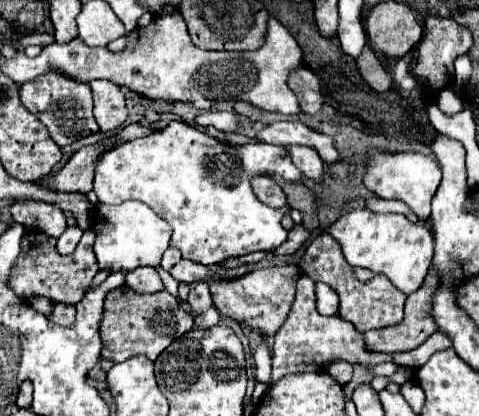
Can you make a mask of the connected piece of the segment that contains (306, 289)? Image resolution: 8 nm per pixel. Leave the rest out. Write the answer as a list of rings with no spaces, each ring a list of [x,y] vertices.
[[[301,276],[297,280],[297,294],[293,308],[283,324],[283,328],[275,334],[275,344],[273,344],[273,374],[271,374],[271,384],[275,384],[279,378],[285,374],[293,372],[319,372],[327,370],[327,366],[333,360],[349,360],[351,364],[361,364],[361,366],[377,366],[381,362],[395,362],[399,366],[409,366],[409,368],[421,368],[435,352],[451,348],[449,336],[443,332],[435,332],[425,340],[419,348],[409,350],[409,352],[397,352],[397,354],[377,354],[369,348],[365,348],[365,338],[361,332],[353,328],[351,322],[341,320],[341,316],[321,316],[315,308],[315,282],[309,276]]]

